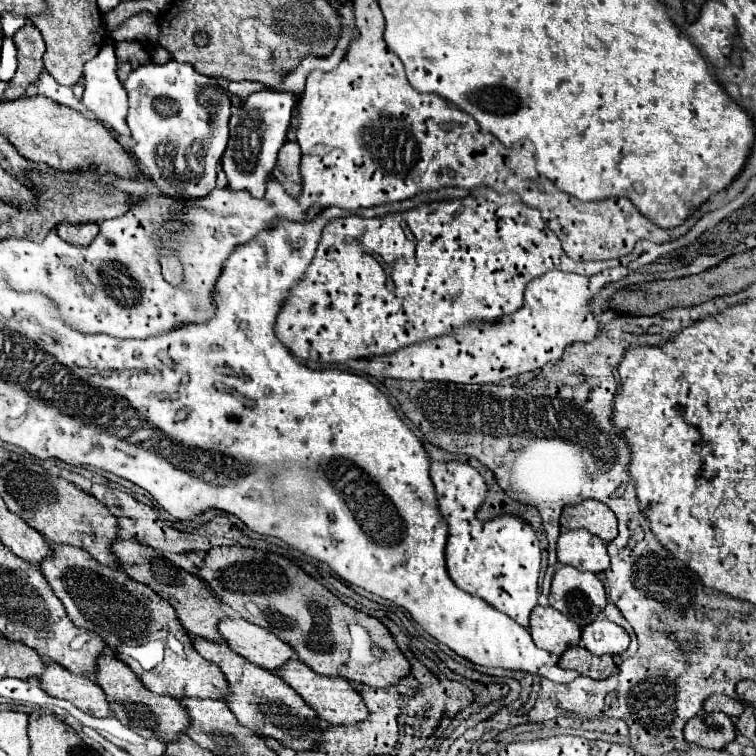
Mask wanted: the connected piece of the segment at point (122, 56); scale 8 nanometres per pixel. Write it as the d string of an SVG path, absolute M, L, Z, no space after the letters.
M117 42L115 44L115 54L119 62L131 62L133 66L147 64L151 60L149 52L141 42Z

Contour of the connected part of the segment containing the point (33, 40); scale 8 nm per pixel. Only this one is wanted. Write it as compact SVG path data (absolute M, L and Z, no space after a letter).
M25 24L21 30L13 36L15 46L19 50L19 66L15 76L9 80L9 90L1 100L15 100L19 96L25 96L25 90L31 82L35 82L43 70L43 54L45 54L45 42L41 32L33 24Z

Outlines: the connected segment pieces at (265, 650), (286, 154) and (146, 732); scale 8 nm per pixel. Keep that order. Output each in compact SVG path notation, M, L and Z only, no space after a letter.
M243 618L221 620L219 630L231 650L265 670L279 670L289 660L297 660L295 650L287 642Z
M285 142L277 154L277 164L273 168L273 178L277 178L283 188L297 198L301 192L301 176L299 176L299 160L301 160L301 152L297 142Z
M103 654L97 660L97 666L99 668L95 672L95 680L107 694L107 700L109 700L111 710L117 720L121 720L125 726L131 726L131 730L143 738L157 738L165 744L179 740L179 736L191 724L187 710L183 708L183 704L179 700L175 700L171 696L159 696L159 694L153 694L151 690L147 690L143 686L143 682L131 672L131 668L127 668L127 664L117 660L113 654Z

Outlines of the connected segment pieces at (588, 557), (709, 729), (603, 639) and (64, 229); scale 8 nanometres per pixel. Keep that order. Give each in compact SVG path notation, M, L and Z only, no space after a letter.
M563 530L557 540L557 560L597 574L609 568L609 554L605 548L605 542L587 530Z
M701 712L685 724L685 740L699 744L701 748L723 750L729 742L735 740L735 726L725 714Z
M599 616L583 628L581 644L595 656L623 654L629 648L629 634L605 616Z
M87 222L87 224L59 224L57 228L57 234L71 242L71 244L79 244L79 246L89 246L93 242L93 238L99 234L99 226L93 222Z

